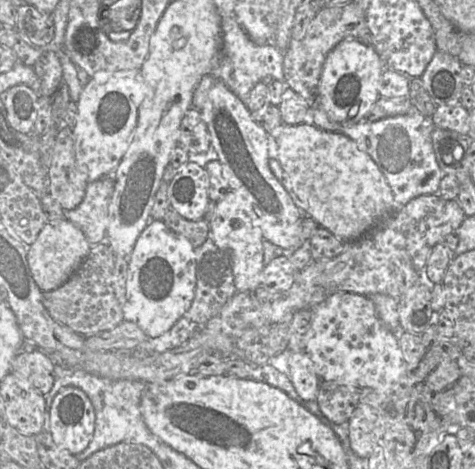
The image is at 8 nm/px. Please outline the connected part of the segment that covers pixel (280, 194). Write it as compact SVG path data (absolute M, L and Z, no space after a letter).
M220 80L211 84L206 100L199 110L208 131L210 147L216 153L228 182L224 197L216 202L210 219L210 238L218 248L227 252L237 292L255 289L262 285L263 239L283 249L293 248L301 240L300 209L269 167L268 134L262 125L249 114L244 103Z

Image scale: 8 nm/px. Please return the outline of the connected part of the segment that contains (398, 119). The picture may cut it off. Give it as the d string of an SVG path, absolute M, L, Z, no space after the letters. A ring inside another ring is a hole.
M419 111L387 117L376 121L361 121L341 126L341 132L356 142L377 164L389 184L395 205L403 207L421 195L437 194L441 179L446 175L440 168L432 144L434 125L431 117Z

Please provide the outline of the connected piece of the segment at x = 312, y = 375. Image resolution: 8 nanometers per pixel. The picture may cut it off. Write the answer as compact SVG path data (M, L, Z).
M288 353L288 376L303 401L316 401L320 379L306 353Z

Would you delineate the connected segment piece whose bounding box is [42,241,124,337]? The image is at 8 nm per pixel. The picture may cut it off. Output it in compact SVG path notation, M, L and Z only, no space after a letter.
M107 241L90 247L80 267L60 287L42 292L42 303L50 316L84 337L114 329L123 319L123 309L113 288L115 254Z

